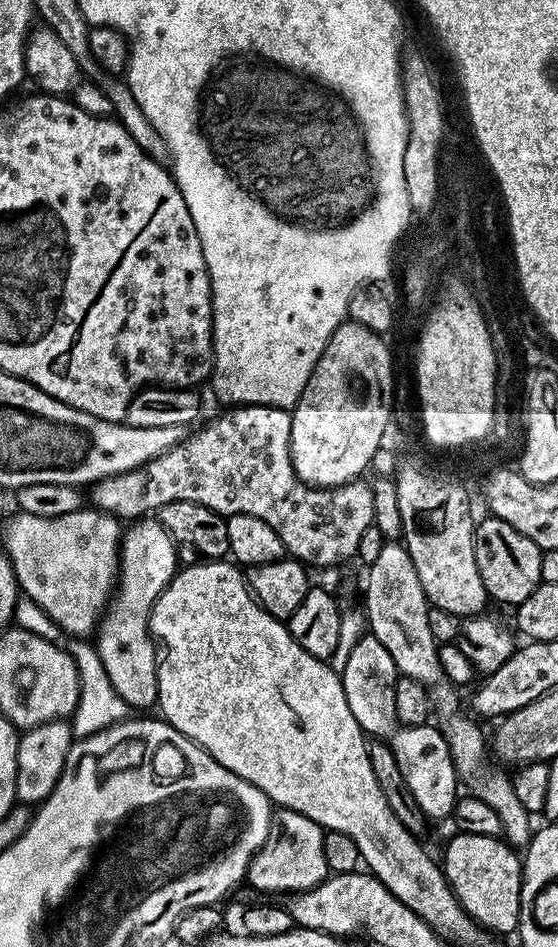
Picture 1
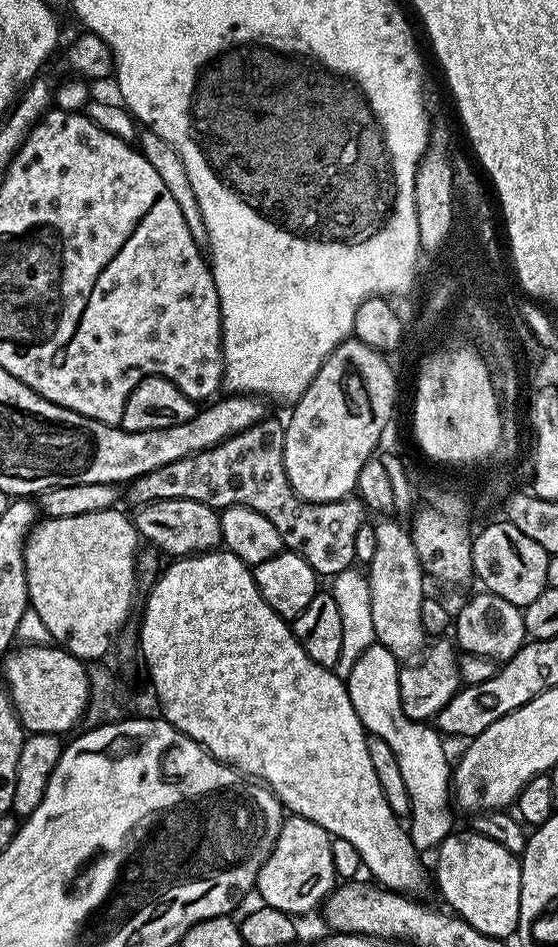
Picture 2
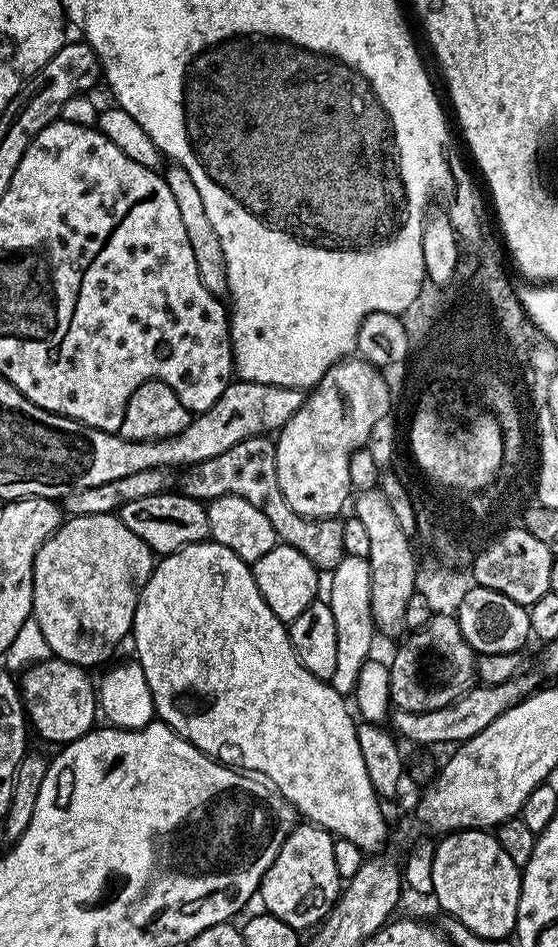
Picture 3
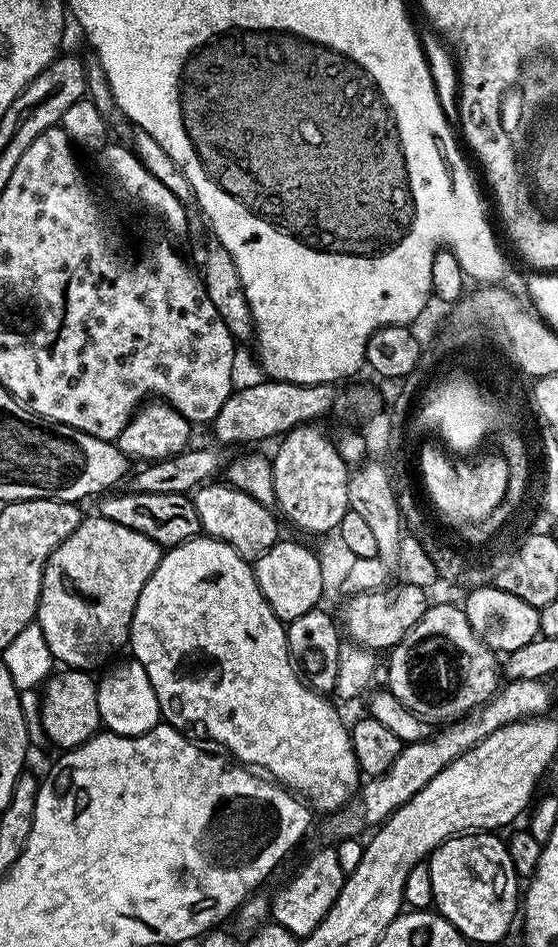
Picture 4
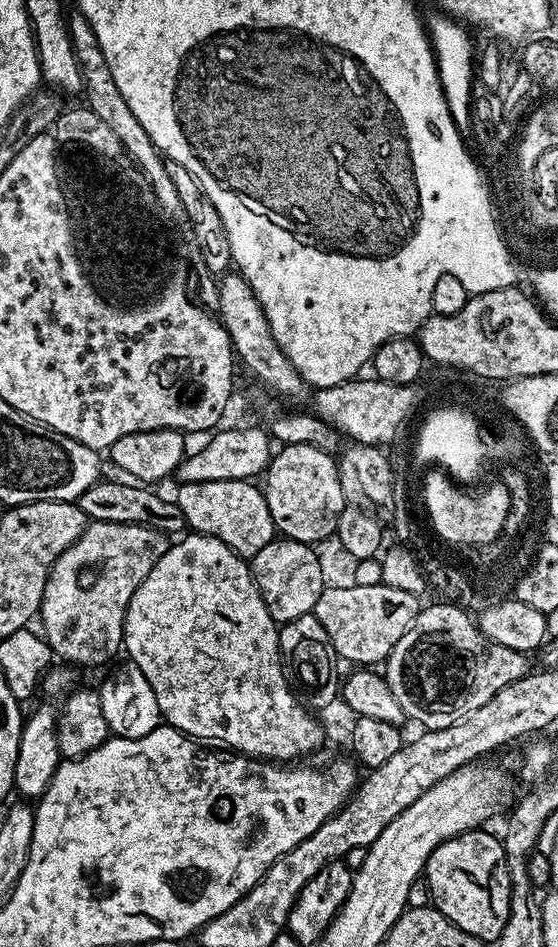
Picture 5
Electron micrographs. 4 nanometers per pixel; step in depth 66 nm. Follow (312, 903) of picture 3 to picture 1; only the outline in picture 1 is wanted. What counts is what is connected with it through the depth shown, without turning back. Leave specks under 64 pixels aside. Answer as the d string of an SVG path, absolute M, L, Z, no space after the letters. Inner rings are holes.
M277 807L272 814L266 842L254 854L248 867L247 883L260 892L284 892L295 894L309 892L329 876L324 849L325 829L315 824L306 814L298 814L289 808Z

